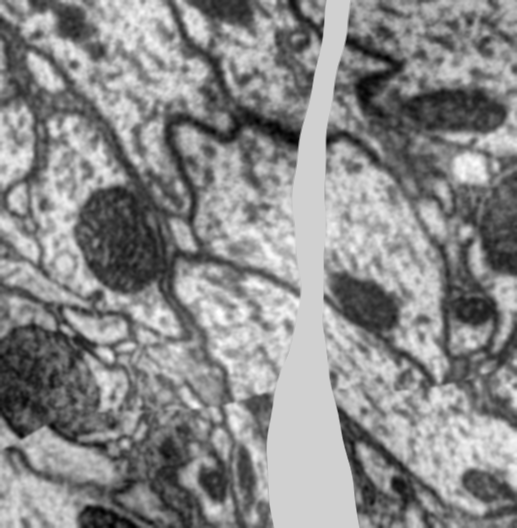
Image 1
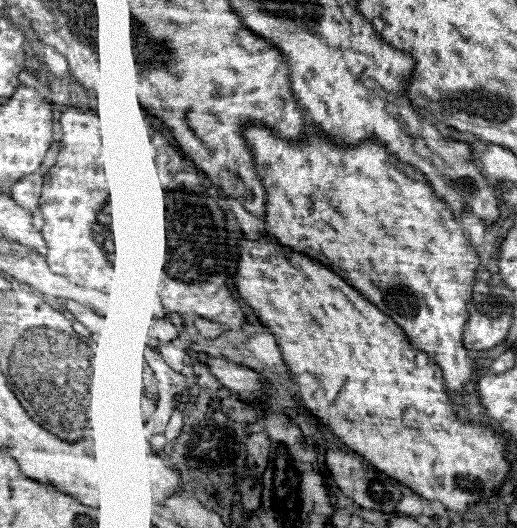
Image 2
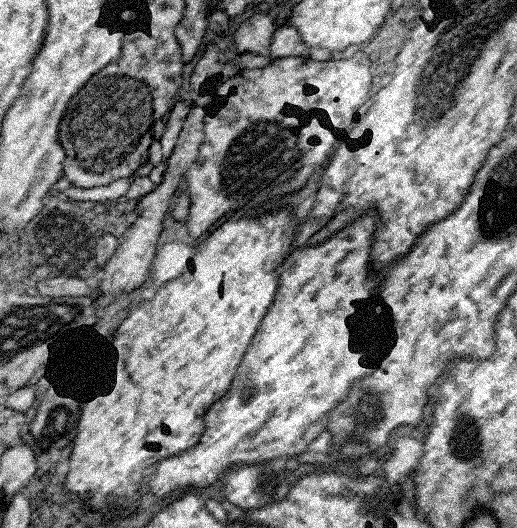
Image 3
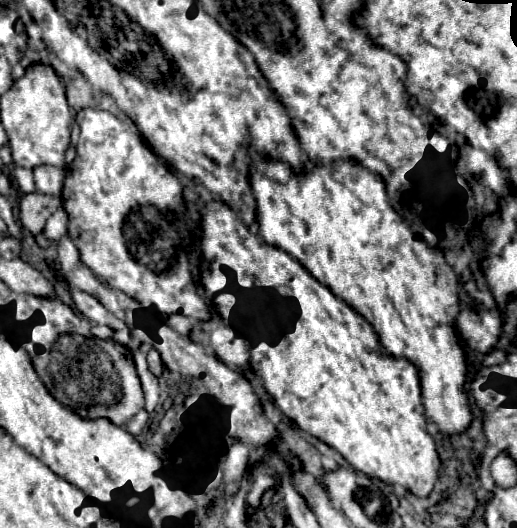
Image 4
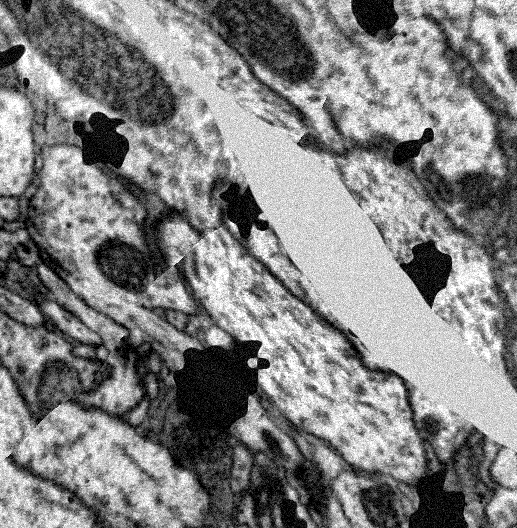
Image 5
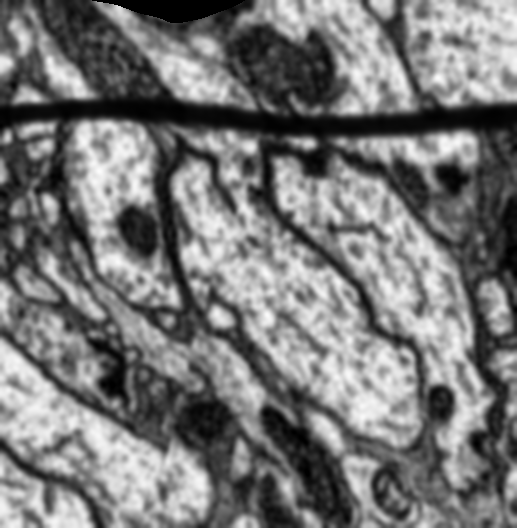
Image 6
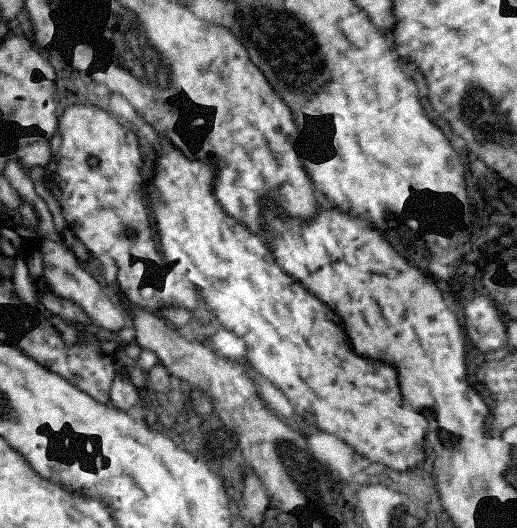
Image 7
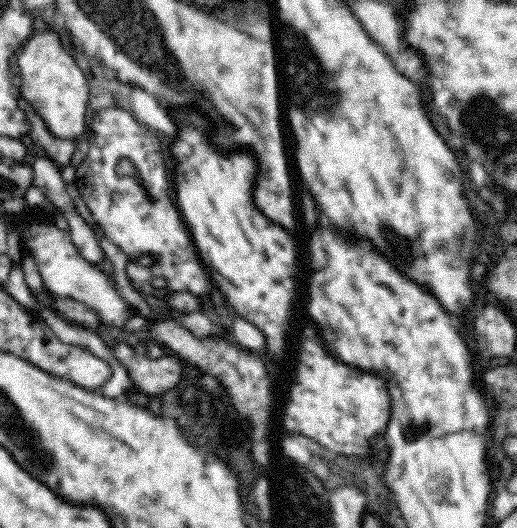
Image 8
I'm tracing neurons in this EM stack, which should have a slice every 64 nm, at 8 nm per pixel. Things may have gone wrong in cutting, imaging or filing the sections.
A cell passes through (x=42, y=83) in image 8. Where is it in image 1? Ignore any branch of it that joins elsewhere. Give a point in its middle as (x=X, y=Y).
(x=5, y=141)

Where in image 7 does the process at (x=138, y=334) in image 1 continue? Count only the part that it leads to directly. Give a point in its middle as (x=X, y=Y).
(x=178, y=317)

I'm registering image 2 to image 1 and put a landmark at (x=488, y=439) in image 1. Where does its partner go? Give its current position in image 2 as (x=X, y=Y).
(x=477, y=442)

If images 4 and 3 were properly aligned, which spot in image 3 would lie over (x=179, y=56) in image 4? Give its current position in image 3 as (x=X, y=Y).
(x=442, y=138)

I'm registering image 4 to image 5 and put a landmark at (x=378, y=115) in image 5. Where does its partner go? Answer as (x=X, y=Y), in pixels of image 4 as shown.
(x=349, y=145)

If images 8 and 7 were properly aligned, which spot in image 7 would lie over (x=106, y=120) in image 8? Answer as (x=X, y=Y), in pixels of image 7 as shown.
(x=78, y=116)

